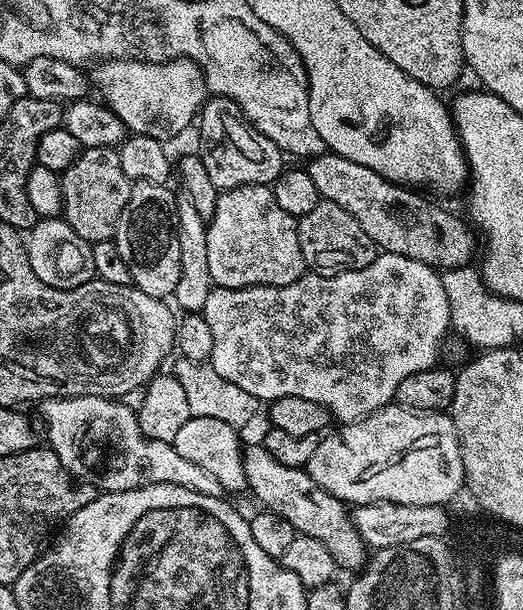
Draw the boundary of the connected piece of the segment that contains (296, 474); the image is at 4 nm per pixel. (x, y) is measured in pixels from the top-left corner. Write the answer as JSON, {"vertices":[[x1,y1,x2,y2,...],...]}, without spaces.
{"vertices":[[262,445,244,447,244,468,247,490,252,491,263,510,278,513,278,517,286,517,286,521,294,525,297,535,322,541,322,545,330,549,330,557,334,557,337,568,344,570,345,567,351,573,363,568,370,551,352,523,349,508,338,497,326,493,326,489,322,489,322,485,318,485,318,481,314,481,314,477,310,477,305,468,282,465,282,461,266,453]]}

